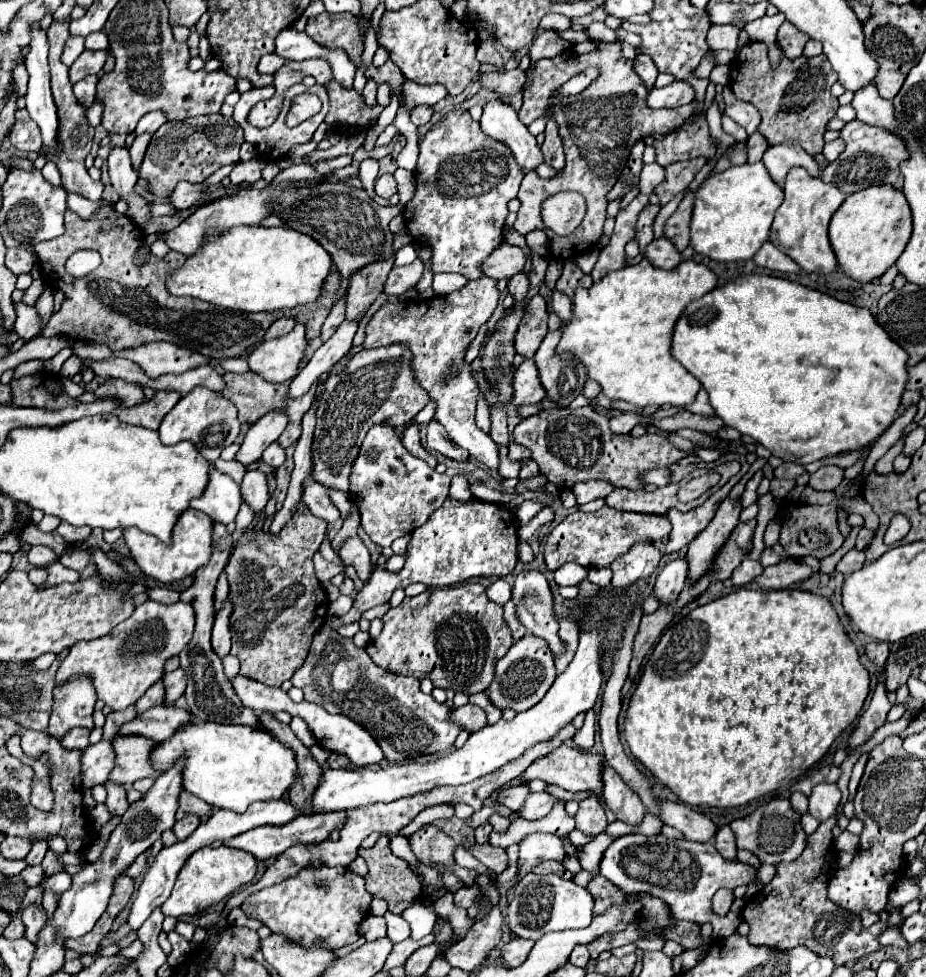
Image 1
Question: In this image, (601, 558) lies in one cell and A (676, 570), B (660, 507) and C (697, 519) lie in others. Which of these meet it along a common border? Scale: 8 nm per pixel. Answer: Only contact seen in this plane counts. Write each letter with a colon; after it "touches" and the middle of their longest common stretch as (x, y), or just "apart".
A: apart
B: touches (633, 511)
C: touches (671, 525)

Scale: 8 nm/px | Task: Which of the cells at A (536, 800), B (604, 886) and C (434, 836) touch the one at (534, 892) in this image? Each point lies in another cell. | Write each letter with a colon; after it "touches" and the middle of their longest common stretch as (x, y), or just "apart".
A: apart
B: touches (593, 900)
C: apart

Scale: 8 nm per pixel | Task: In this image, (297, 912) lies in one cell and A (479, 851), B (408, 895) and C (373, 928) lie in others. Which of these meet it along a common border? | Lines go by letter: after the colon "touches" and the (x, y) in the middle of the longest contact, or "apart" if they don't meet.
A: apart
B: touches (366, 888)
C: touches (359, 926)

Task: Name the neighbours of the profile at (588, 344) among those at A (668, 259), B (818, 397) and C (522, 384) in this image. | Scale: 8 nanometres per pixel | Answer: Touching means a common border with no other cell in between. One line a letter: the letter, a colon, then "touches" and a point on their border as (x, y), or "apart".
A: touches (659, 266)
B: touches (673, 335)
C: apart

